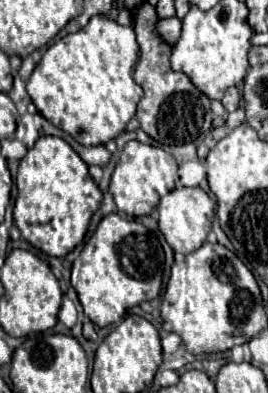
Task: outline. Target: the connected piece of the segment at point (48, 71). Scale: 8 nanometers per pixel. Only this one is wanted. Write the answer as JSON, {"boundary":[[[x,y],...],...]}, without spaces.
{"boundary":[[[93,16],[89,24],[47,48],[35,66],[27,92],[49,122],[71,134],[83,146],[99,146],[117,138],[135,116],[143,96],[133,80],[139,46],[133,26],[121,26],[105,16]]]}

